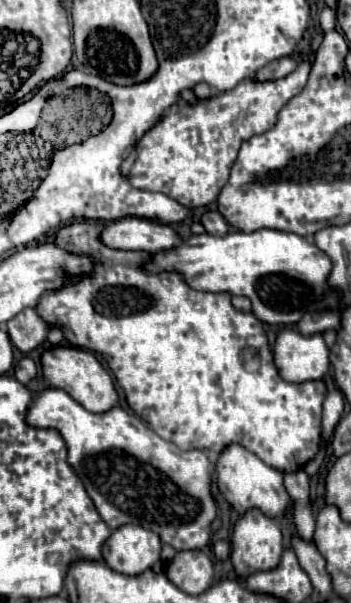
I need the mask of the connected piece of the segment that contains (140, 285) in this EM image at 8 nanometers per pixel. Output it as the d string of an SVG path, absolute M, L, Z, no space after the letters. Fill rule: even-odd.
M76 222L76 224L68 224L62 226L56 234L54 244L64 248L70 254L86 254L94 258L94 270L88 276L82 278L72 278L70 274L64 274L64 284L58 290L48 290L42 294L36 310L40 314L40 318L44 318L50 326L60 326L60 330L64 332L64 338L72 344L72 346L80 346L80 348L88 348L94 350L98 354L104 356L104 360L108 362L110 370L114 372L114 376L118 378L118 386L124 390L126 394L126 402L130 404L130 408L152 426L152 430L156 430L156 434L160 434L160 438L174 442L176 446L180 446L180 450L206 450L206 452L214 452L220 454L222 450L226 450L230 444L240 444L246 450L254 452L264 464L280 470L280 472L298 472L302 470L318 452L320 448L320 434L322 434L322 402L328 394L326 382L324 380L312 380L312 382L302 382L302 384L292 384L280 378L276 366L274 366L274 358L268 346L268 336L264 332L264 324L252 314L252 312L240 312L232 306L230 302L230 294L228 292L220 292L220 294L212 294L212 292L198 292L194 288L190 288L186 284L186 280L182 278L182 274L178 272L162 272L162 274L146 274L144 272L144 262L150 260L148 252L132 252L132 250L116 250L116 248L108 248L106 244L102 244L100 234L104 230L102 222L90 224L90 222Z

